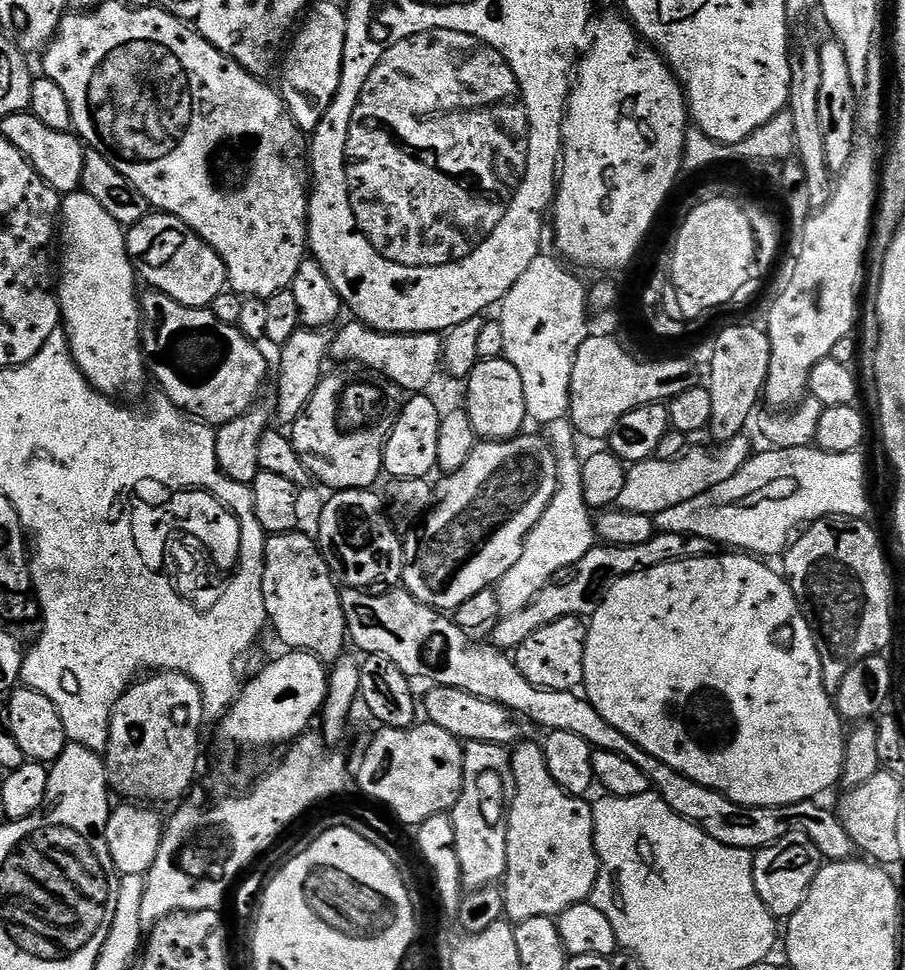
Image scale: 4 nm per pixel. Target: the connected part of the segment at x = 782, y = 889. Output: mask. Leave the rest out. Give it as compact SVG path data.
M791 832L778 842L759 849L752 857L752 865L758 898L762 898L766 910L770 910L772 916L787 918L795 914L802 902L806 902L808 888L822 867L822 857L818 846L814 846L806 834Z

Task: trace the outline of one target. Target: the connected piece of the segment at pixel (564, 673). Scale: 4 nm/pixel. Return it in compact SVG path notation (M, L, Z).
M579 616L558 618L540 630L534 630L526 642L522 642L514 650L514 659L518 670L534 686L554 690L555 692L571 692L579 689L584 682L584 651L588 630L585 621Z

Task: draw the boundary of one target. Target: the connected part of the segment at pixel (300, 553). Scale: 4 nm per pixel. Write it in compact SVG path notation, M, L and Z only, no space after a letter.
M303 530L294 532L278 532L269 535L266 542L266 562L262 574L262 598L266 598L266 614L270 628L276 631L276 636L288 650L309 652L318 657L326 666L331 666L346 652L348 627L342 614L340 588L335 576L332 575L324 557L320 554L320 545L312 540Z

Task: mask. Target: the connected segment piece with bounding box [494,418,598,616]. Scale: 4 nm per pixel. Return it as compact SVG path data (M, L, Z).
M571 419L550 422L546 425L546 439L552 450L552 457L556 459L556 493L550 506L538 518L534 530L524 538L522 558L506 570L506 574L495 585L494 591L498 598L499 611L509 616L522 606L526 606L558 574L562 569L577 564L591 548L597 547L598 537L593 513L584 501L582 490L582 474L580 473L581 457L576 457L576 440Z

